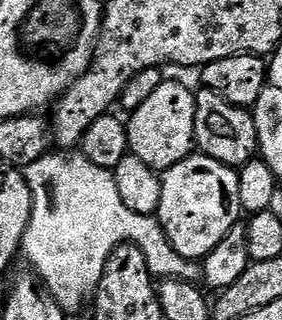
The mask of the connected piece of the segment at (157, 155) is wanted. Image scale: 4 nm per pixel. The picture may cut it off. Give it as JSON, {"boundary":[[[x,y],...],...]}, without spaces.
{"boundary":[[[162,80],[160,87],[144,101],[143,107],[128,118],[130,154],[158,171],[167,170],[190,156],[195,149],[196,102],[194,90],[177,81]]]}

